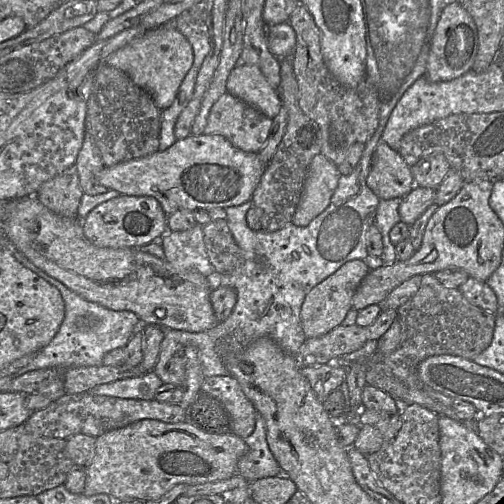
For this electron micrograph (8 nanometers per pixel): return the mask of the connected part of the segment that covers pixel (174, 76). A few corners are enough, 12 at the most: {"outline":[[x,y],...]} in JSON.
{"outline":[[162,25],[113,52],[161,110],[194,60],[174,26]]}

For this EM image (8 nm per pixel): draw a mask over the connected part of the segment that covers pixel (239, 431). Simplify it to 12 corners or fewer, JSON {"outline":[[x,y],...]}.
{"outline":[[232,375],[204,377],[232,433],[254,431],[257,411]]}

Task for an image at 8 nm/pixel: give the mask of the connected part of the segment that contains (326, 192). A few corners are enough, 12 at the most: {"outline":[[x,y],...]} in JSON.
{"outline":[[312,159],[292,217],[307,226],[329,206],[340,176]]}

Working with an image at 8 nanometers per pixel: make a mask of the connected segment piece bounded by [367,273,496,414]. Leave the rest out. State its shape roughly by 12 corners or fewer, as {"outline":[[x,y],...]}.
{"outline":[[423,274],[397,309],[402,340],[367,359],[372,386],[444,414],[428,357],[469,360],[491,343],[496,313]]}

